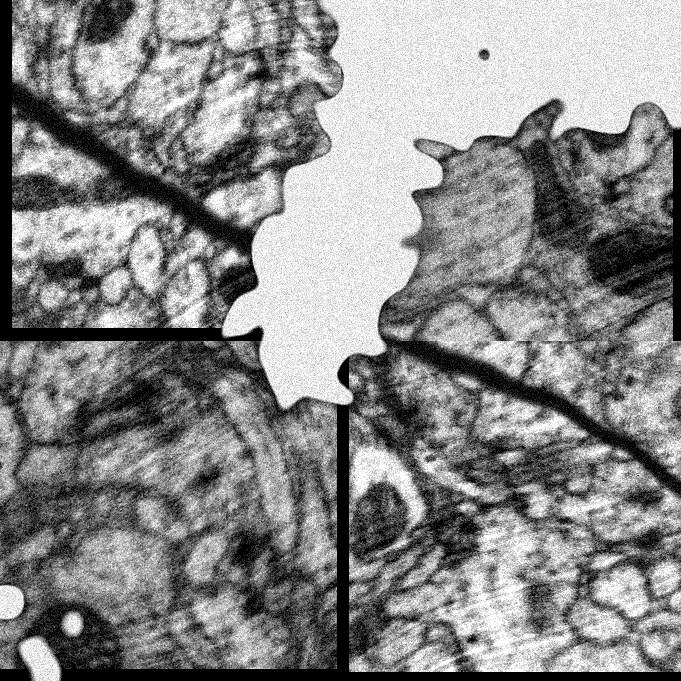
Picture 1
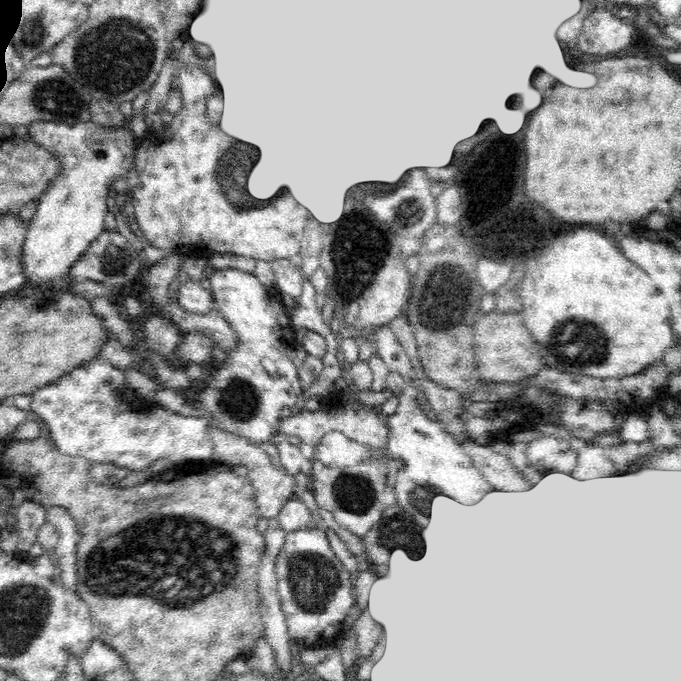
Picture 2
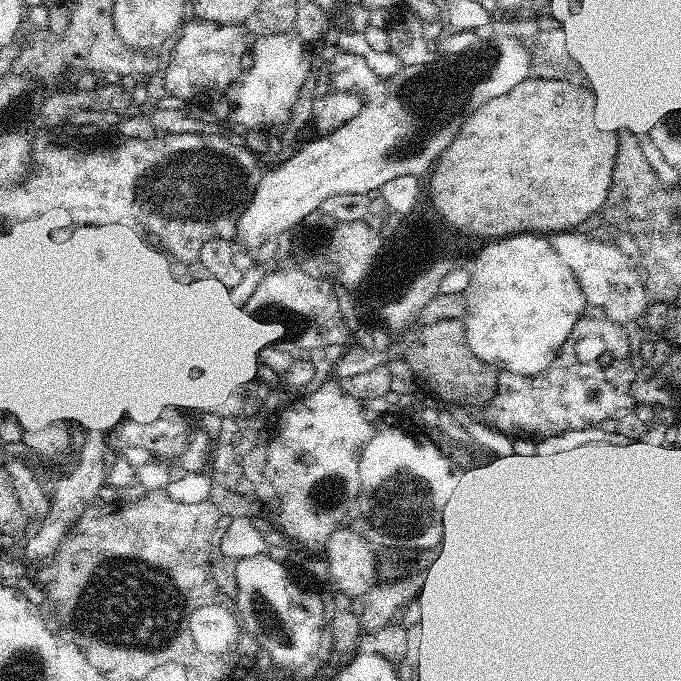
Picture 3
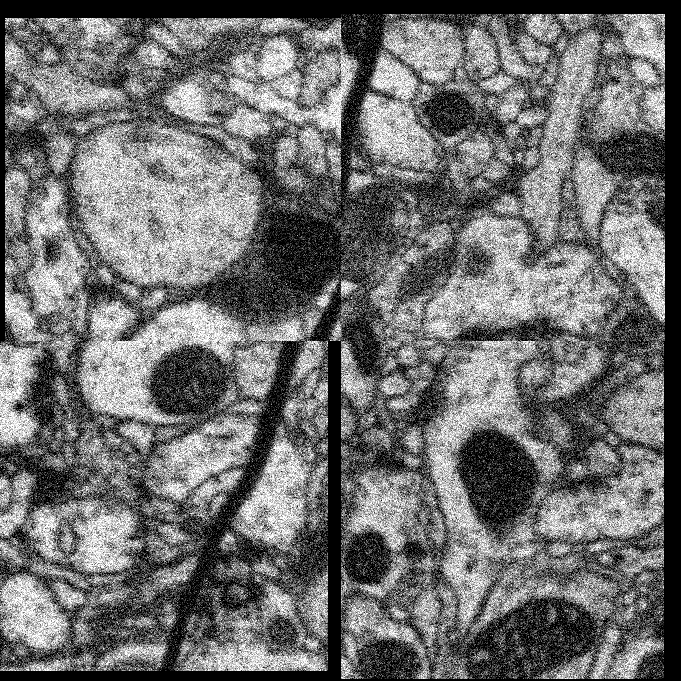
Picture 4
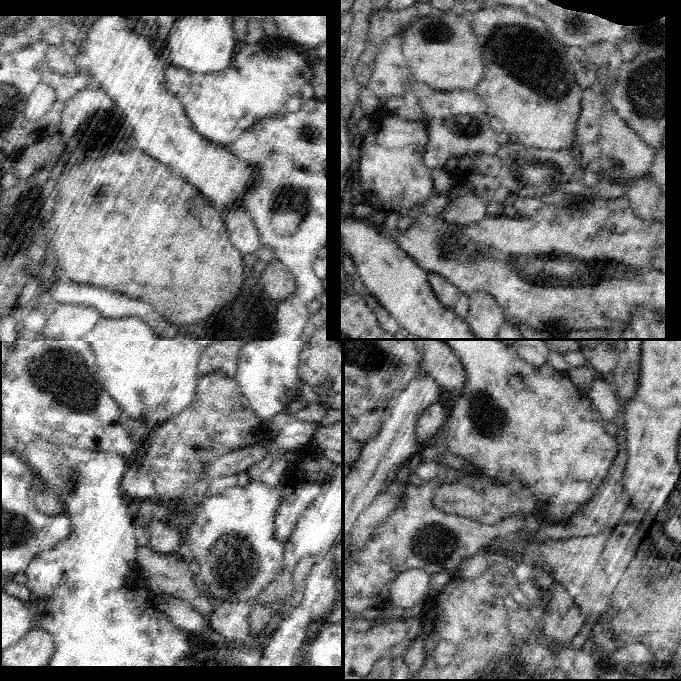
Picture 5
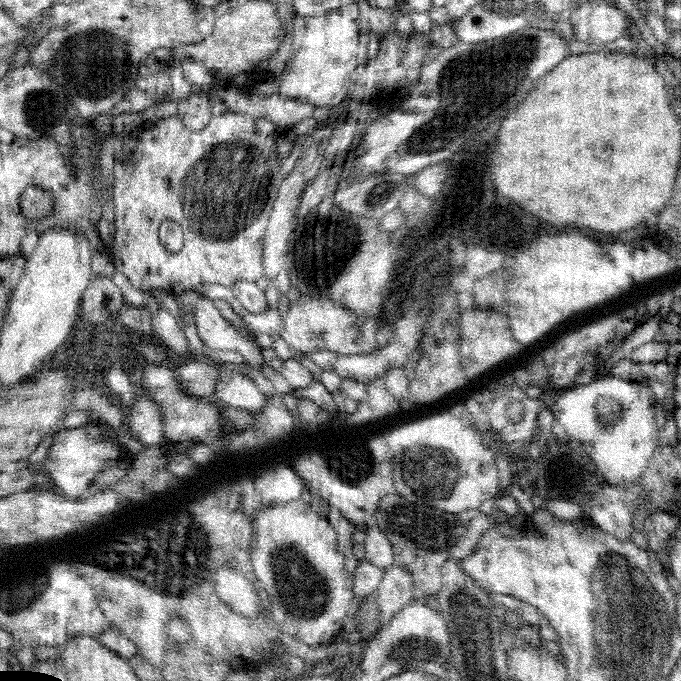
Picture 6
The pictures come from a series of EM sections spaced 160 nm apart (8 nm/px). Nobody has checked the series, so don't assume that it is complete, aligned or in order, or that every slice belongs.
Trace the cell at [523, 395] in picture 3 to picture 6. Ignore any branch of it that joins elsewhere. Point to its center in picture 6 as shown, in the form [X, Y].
[555, 359]

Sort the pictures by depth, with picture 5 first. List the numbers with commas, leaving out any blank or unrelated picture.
5, 1, 3, 6, 2, 4

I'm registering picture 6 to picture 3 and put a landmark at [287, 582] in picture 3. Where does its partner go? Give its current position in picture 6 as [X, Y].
[316, 541]

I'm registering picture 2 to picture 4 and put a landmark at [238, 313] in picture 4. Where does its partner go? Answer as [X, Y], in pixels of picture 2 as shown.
[538, 245]

